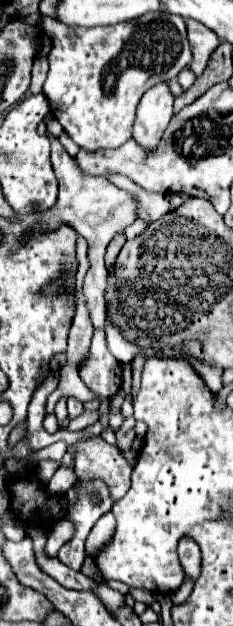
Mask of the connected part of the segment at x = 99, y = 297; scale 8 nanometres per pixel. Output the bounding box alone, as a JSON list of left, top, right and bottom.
[41,134,137,330]

